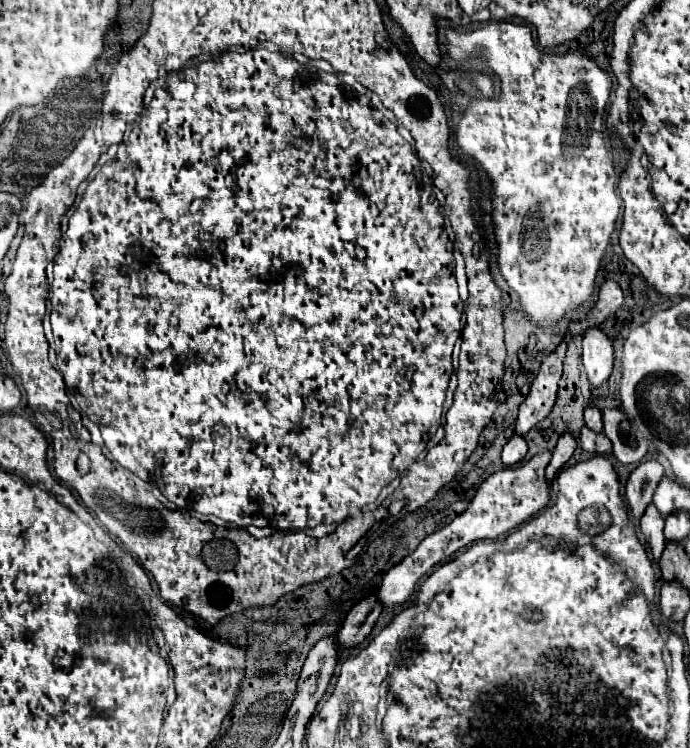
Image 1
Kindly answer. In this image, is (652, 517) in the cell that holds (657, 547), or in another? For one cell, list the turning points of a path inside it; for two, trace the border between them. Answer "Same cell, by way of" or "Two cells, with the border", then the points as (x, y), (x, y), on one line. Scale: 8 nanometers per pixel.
Same cell, by way of (654, 532)

